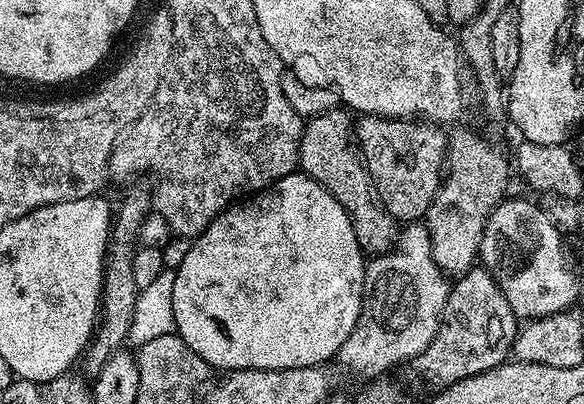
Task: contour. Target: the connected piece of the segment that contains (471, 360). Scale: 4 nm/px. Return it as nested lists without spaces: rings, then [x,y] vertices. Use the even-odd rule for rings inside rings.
[[[474,266],[452,281],[439,330],[431,346],[417,357],[415,367],[436,386],[483,374],[510,359],[518,327],[519,318],[511,310],[511,302],[503,298],[503,290],[493,275],[484,266]]]

